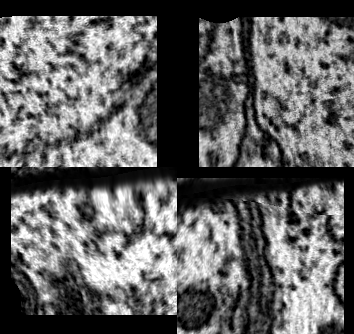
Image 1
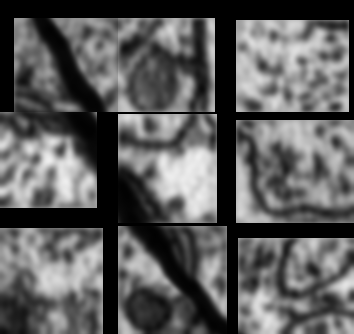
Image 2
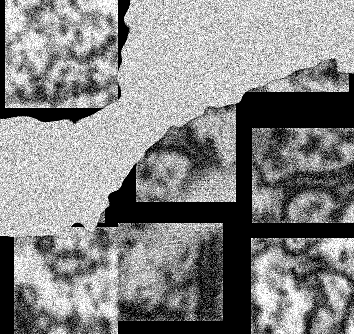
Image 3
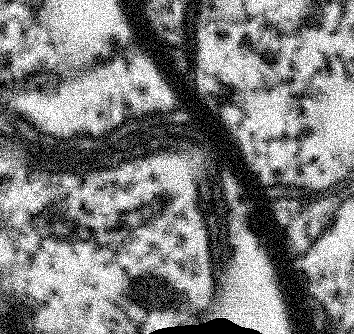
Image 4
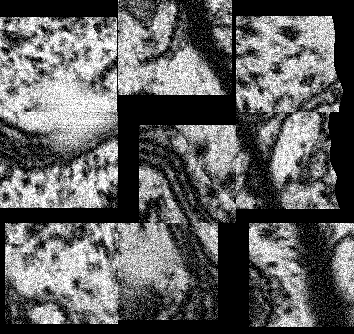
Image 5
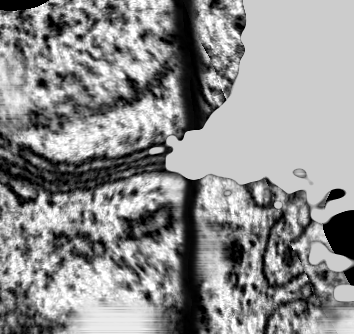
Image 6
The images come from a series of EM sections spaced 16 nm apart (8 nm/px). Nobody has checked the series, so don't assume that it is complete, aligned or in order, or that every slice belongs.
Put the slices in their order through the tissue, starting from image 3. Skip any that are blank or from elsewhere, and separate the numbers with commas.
3, 2, 1, 5, 6, 4

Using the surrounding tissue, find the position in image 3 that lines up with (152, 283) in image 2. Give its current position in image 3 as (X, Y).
(130, 297)

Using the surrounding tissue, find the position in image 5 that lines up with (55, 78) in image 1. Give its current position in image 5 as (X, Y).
(47, 43)

